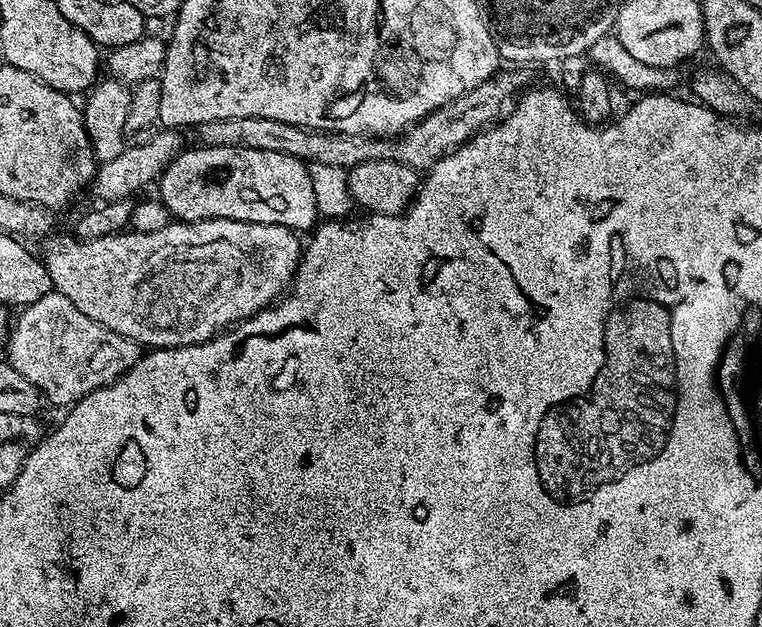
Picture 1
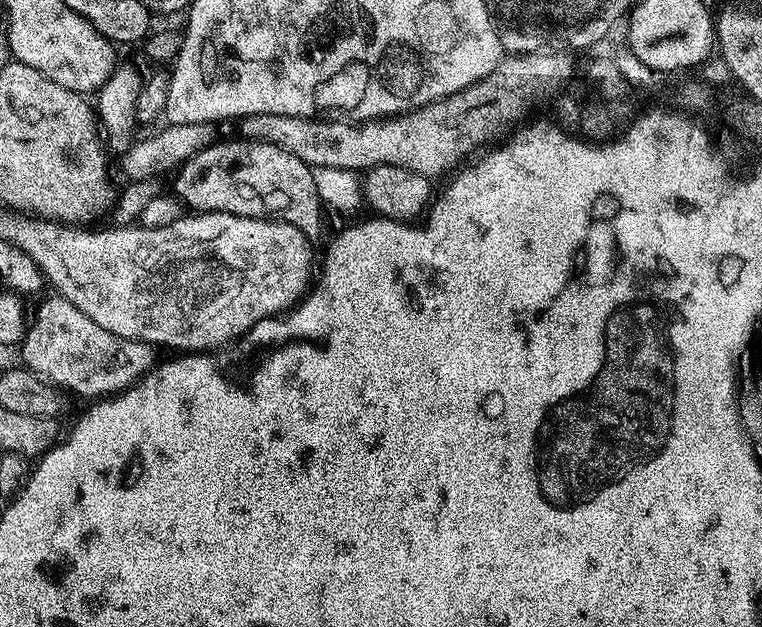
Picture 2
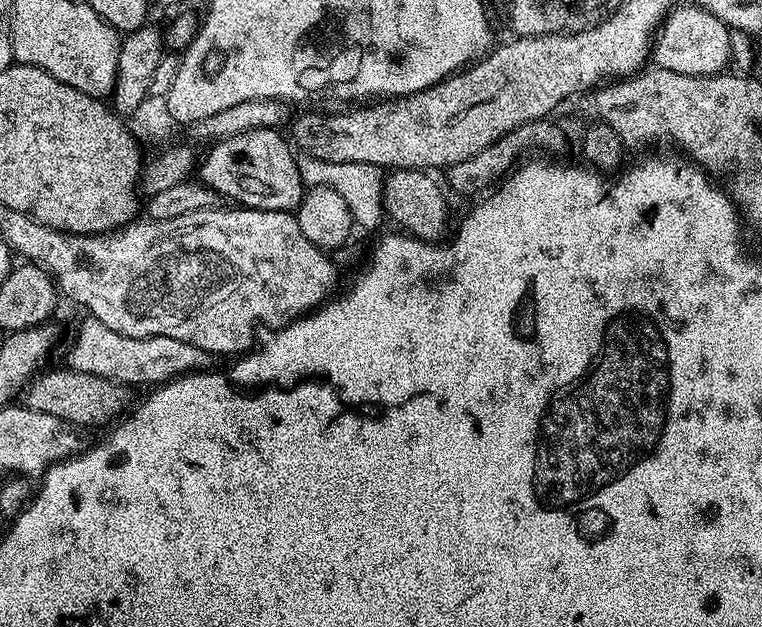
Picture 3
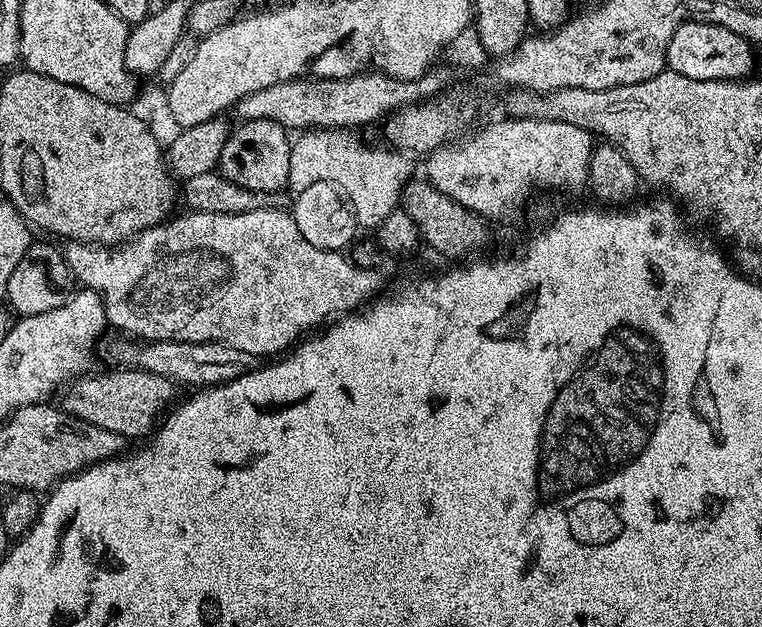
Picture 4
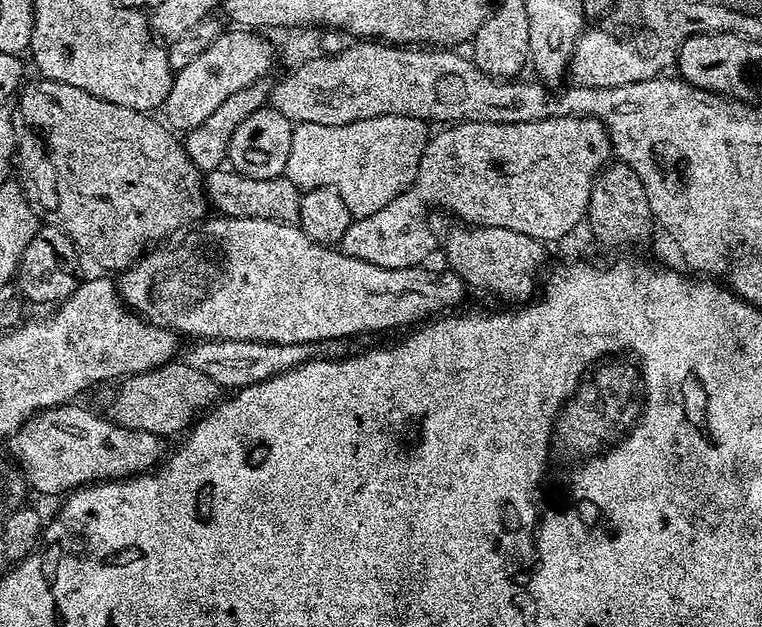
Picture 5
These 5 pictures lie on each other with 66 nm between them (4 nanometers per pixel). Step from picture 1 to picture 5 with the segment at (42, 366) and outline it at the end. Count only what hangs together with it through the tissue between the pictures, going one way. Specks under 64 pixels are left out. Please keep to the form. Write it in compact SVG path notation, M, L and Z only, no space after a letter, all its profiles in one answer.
M200 340L185 356L183 363L194 366L194 370L214 378L222 390L239 390L266 382L279 372L289 372L299 364L317 355L315 344L279 344L278 342L254 342L253 340Z

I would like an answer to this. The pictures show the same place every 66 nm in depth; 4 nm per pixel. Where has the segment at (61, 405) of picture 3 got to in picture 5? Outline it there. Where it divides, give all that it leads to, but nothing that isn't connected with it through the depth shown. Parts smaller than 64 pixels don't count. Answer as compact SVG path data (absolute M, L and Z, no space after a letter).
M183 362L164 364L148 372L125 376L104 400L103 415L123 428L146 430L155 436L171 438L175 432L187 433L188 429L221 399L222 389L194 366Z

